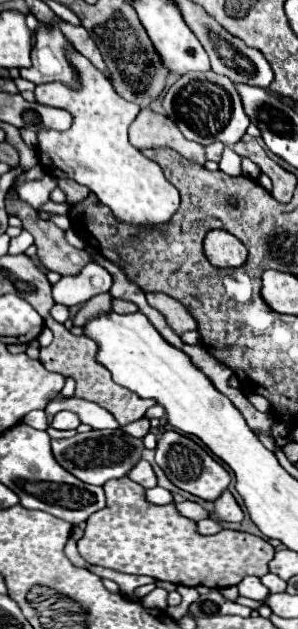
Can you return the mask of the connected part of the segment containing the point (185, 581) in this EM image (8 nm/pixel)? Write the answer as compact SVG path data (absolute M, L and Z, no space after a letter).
M117 478L109 480L105 486L107 506L89 516L83 538L77 542L79 554L95 566L105 566L123 574L145 574L155 580L167 580L181 586L209 586L209 588L227 588L237 586L241 578L253 574L263 576L267 570L269 560L275 554L275 548L259 536L239 530L221 530L211 536L201 536L197 532L197 522L179 514L177 504L169 502L165 506L157 506L145 498L145 488L131 478Z

